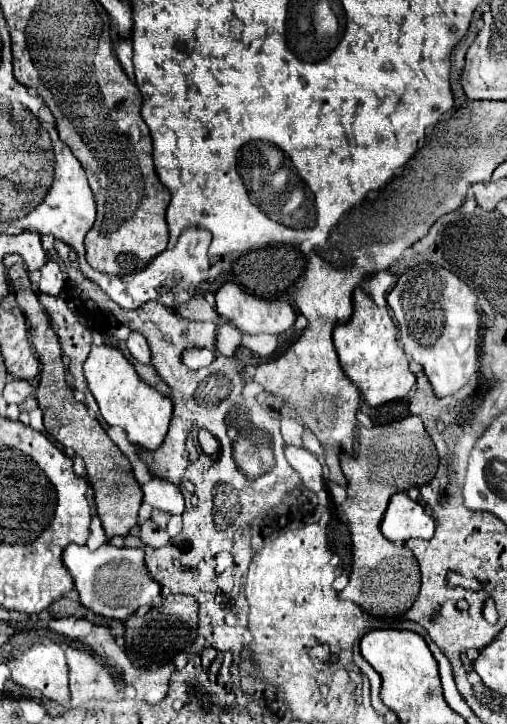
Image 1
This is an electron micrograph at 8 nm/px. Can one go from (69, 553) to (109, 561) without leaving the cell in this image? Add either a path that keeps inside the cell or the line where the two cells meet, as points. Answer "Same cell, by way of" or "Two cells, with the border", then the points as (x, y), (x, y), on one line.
Same cell, by way of (89, 560)

